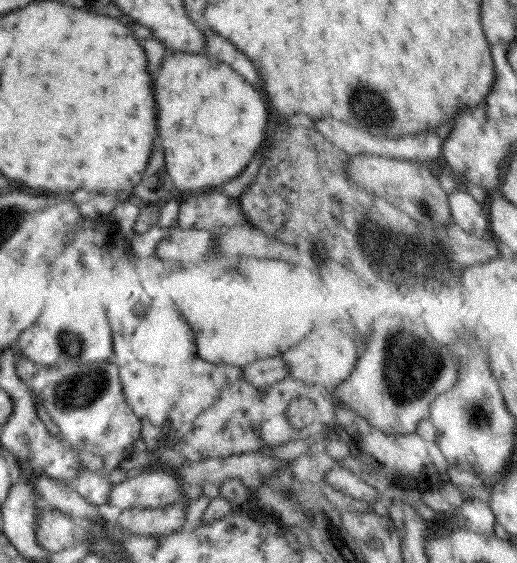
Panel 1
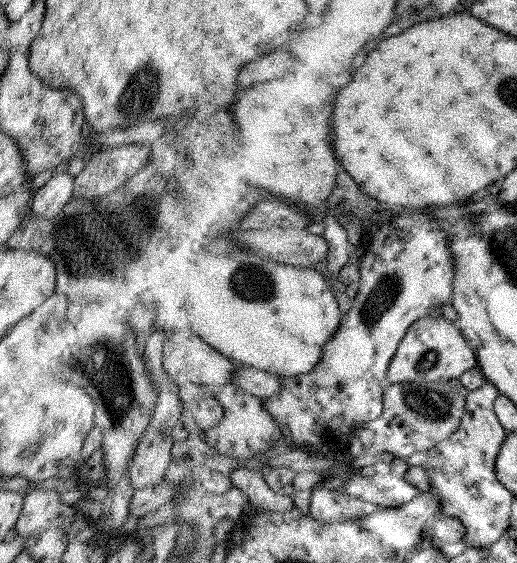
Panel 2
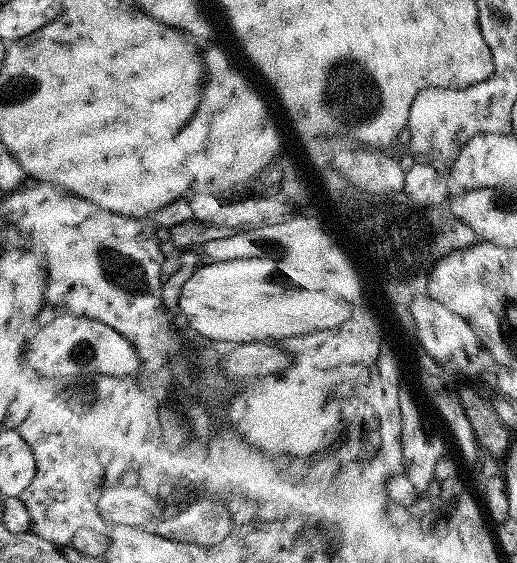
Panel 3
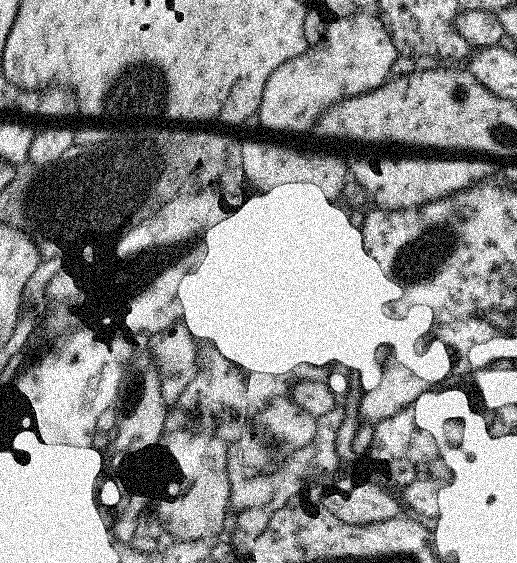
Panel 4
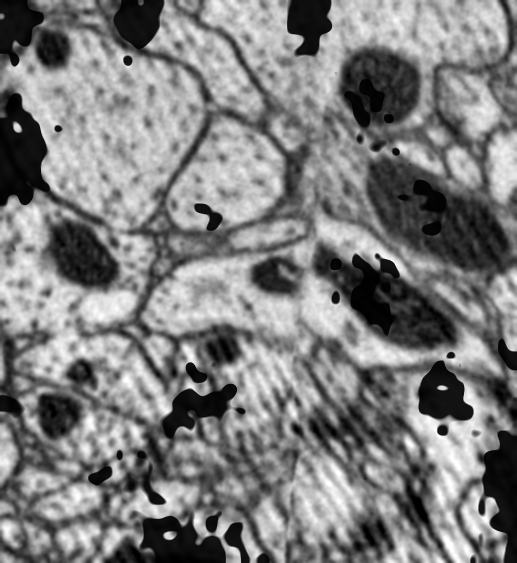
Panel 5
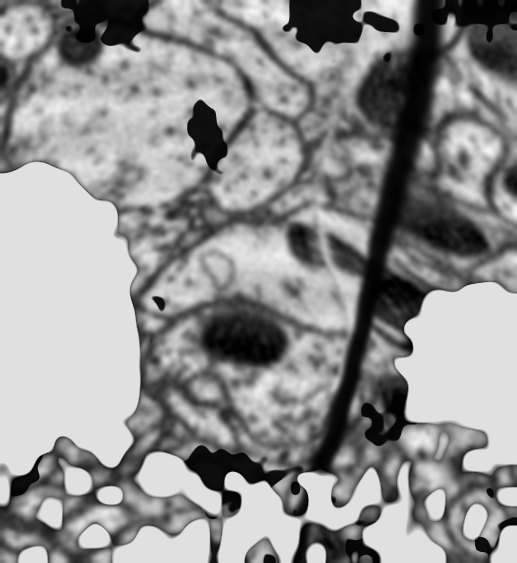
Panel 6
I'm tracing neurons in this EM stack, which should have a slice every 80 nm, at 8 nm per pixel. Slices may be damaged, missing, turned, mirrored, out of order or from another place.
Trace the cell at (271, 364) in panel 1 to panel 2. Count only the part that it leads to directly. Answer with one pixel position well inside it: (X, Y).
(262, 385)

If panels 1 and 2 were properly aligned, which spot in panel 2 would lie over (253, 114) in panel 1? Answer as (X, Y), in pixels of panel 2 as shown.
(257, 110)

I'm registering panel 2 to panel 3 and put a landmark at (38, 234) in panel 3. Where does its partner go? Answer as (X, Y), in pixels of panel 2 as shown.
(477, 240)

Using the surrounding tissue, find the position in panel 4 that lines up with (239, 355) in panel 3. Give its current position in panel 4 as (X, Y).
(307, 384)

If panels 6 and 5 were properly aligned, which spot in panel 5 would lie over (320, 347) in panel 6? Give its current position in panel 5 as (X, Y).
(268, 348)

